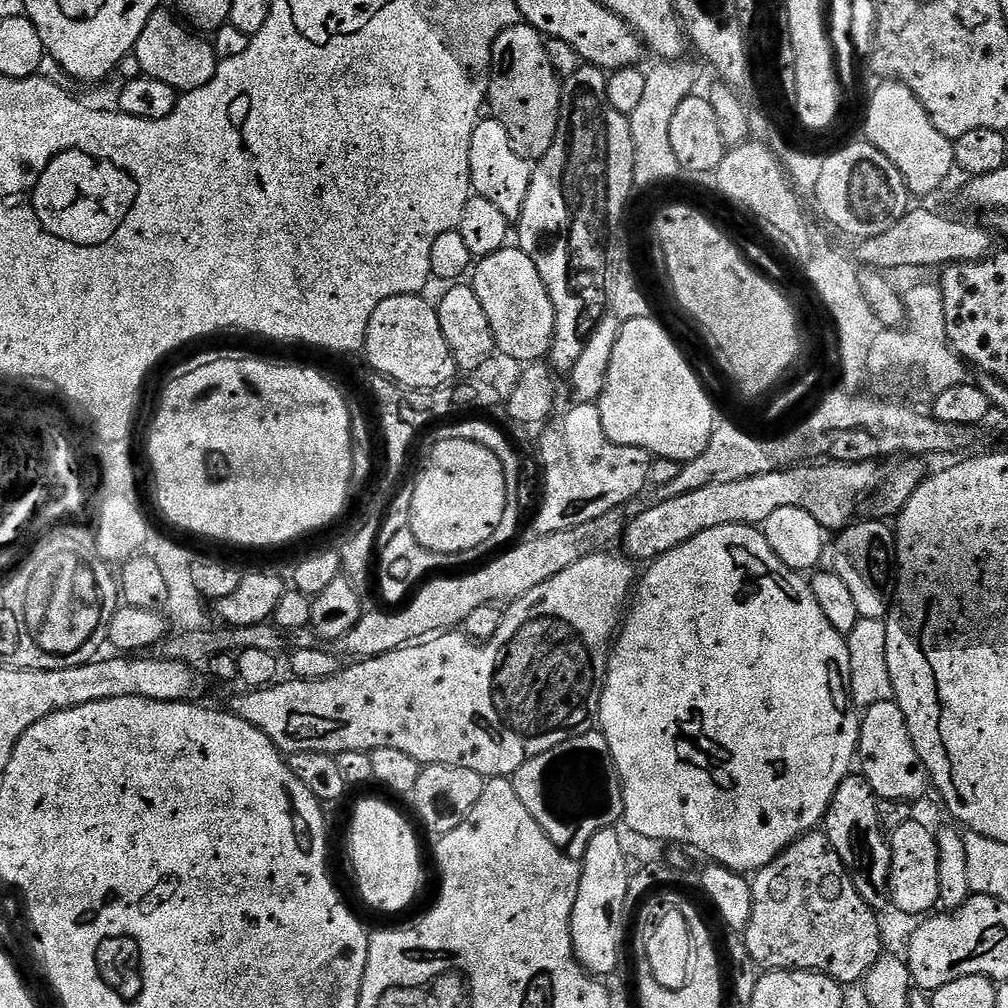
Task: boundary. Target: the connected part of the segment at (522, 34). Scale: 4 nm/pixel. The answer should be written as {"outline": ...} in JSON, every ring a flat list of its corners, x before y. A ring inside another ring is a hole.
{"outline":[[523,22,498,34,492,51,492,77,488,87,487,107,514,142,514,150,528,161,541,160,550,150,560,121,562,77,550,66,545,37,537,28]]}

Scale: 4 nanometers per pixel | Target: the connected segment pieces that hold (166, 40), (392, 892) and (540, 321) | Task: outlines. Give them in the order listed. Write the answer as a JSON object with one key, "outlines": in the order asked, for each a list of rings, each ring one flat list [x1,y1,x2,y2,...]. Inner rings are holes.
{"outlines":[[[161,6,154,14,150,14,146,22,146,30,142,30,138,38,134,49,134,60,136,56,136,64,140,67,137,69,143,75,154,78,158,82,166,82,166,86,174,86,177,93,198,90,198,86,206,86,206,82,214,78,218,63,216,51,212,49,211,39,197,34,175,15,172,17,166,8]],[[364,800,352,812,352,872,356,875,356,888,360,891,360,896,372,908,377,908,380,912,400,912,403,908,408,908,416,900,416,895,420,892,420,844,416,841,416,832,408,825,408,820,392,804,387,804,384,800]],[[505,246,494,254,479,257,470,283,474,294,478,294,478,302,482,302,482,310,486,310,499,355,521,360,521,365,527,366,543,361,551,353,556,317,554,302,550,300,546,282,542,282,542,274,538,274,538,266,530,262,519,246]]]}

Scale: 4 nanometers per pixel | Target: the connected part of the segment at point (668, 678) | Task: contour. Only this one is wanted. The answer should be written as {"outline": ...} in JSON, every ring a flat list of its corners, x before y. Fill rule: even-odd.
{"outline":[[727,524,726,526,714,526,714,530,702,530,702,534,690,538,690,542,682,542,682,546,657,556,645,568,648,569,645,572,643,569,642,575,639,577,638,587,635,589,634,599,630,604,630,611,627,613,626,619,623,621,613,643,612,655,608,657,608,673,606,674,598,717,599,731,604,733,606,742,610,746,614,766,618,770,620,781,624,787,623,823,630,825,634,830,638,830,638,834,647,834,655,840,661,842,669,840,670,843,676,844,672,846,689,844,690,847,697,848,702,855,709,856,706,857,709,861,721,864,722,867,732,868,734,871,743,874,755,874,760,869,765,868,789,844,793,844,799,836,804,836,807,832,819,829,823,825,824,815,828,812,828,807,838,790,838,786,842,786,842,782,850,775,854,765,857,763,860,750,860,722,862,716,850,695,852,679,850,678,848,641,838,630,834,630,834,626,830,626,830,621,826,619,826,614,822,614,822,610,818,607,818,601,814,599,814,590,811,583,801,573,790,570,790,566,786,566,782,562,782,558,778,558,778,554,774,554,774,550,770,550,770,542,766,542,763,531,759,527,750,524]]}

